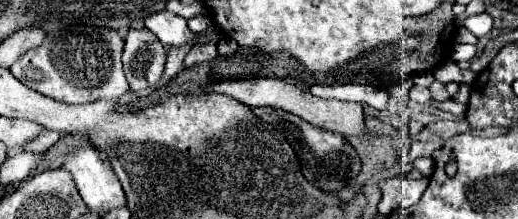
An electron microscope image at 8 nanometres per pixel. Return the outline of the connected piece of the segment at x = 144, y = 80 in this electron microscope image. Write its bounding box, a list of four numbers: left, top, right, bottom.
[123,29,167,91]

